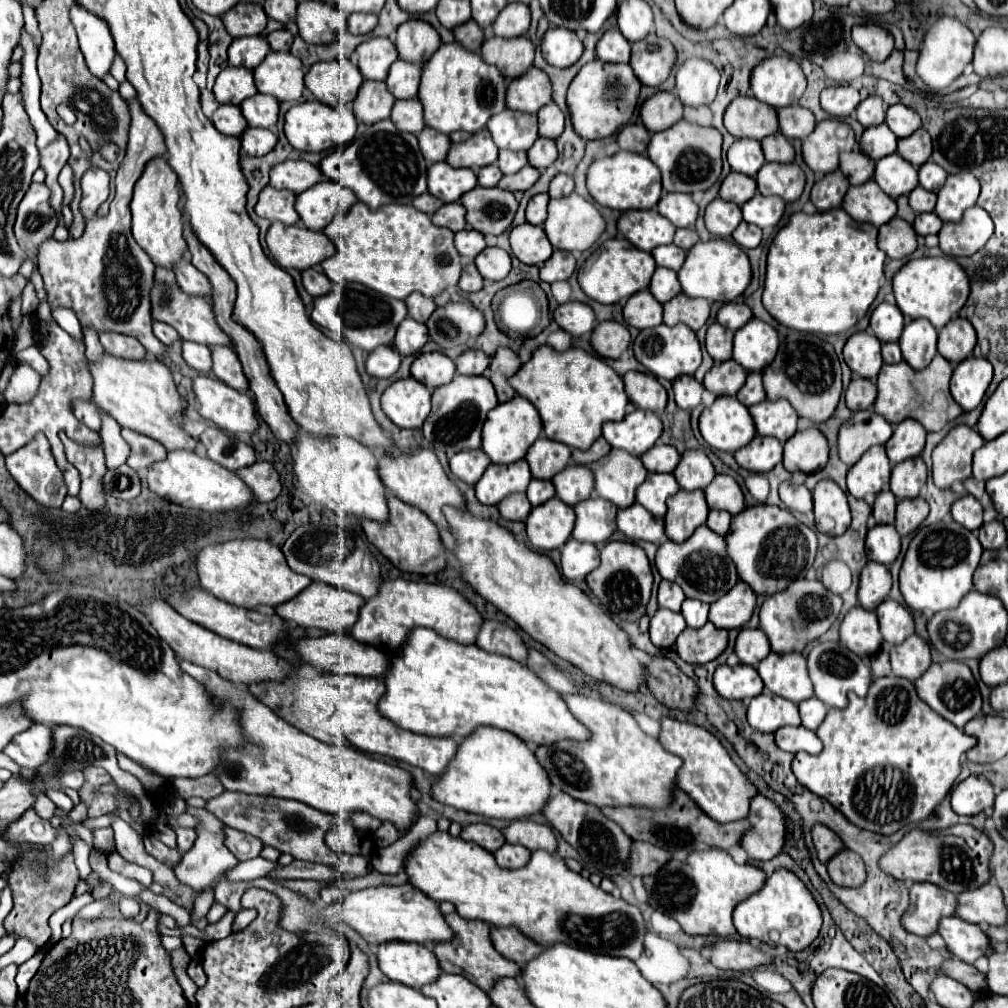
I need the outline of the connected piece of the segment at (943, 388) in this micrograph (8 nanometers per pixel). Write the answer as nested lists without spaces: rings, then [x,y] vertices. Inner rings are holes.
[[[883,343],[883,361],[899,363],[899,365],[881,367],[881,373],[877,377],[879,395],[877,395],[873,409],[875,409],[875,413],[883,415],[891,425],[901,423],[903,419],[911,417],[911,419],[919,421],[927,431],[941,431],[949,421],[953,421],[955,417],[959,417],[963,413],[963,409],[953,401],[953,397],[949,393],[949,379],[951,379],[953,369],[951,369],[949,361],[943,359],[941,355],[935,355],[935,359],[923,371],[915,371],[903,361],[901,349],[897,343]],[[917,373],[919,373],[919,379],[913,379],[913,375],[917,375]]]

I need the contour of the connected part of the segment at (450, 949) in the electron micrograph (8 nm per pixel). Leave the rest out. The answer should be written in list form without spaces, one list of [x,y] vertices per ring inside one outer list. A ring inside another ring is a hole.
[[[449,913],[443,915],[447,925],[453,931],[453,937],[449,941],[441,941],[433,945],[433,953],[439,961],[439,967],[445,973],[459,973],[465,975],[471,983],[475,983],[477,987],[489,991],[491,985],[495,983],[495,979],[499,977],[515,977],[519,975],[519,965],[507,957],[503,957],[501,953],[495,951],[491,939],[489,939],[489,925],[483,921],[471,921],[471,919],[463,919],[457,913]]]

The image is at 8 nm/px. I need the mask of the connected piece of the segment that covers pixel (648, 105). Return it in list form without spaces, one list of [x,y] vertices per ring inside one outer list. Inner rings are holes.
[[[657,91],[653,97],[649,97],[641,105],[639,113],[641,113],[643,125],[651,133],[655,133],[655,131],[671,127],[671,123],[677,123],[683,117],[683,105],[673,93]]]

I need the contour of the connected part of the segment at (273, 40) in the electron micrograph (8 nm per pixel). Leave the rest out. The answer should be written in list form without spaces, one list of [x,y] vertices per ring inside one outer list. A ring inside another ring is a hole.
[[[281,29],[281,31],[269,33],[267,41],[269,41],[269,45],[271,45],[273,51],[289,51],[291,43],[293,43],[293,35],[287,29]]]

